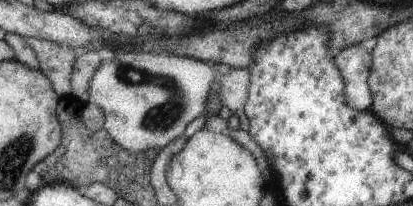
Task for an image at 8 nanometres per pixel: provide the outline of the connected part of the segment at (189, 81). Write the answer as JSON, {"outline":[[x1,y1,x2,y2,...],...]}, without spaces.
{"outline":[[116,52,116,57,101,62,89,78,88,103,95,104,105,114,104,129,121,148,129,152,149,151,150,148,165,148,185,132,187,125,201,116,205,100,213,84,215,72,207,62,181,55,136,52]]}

